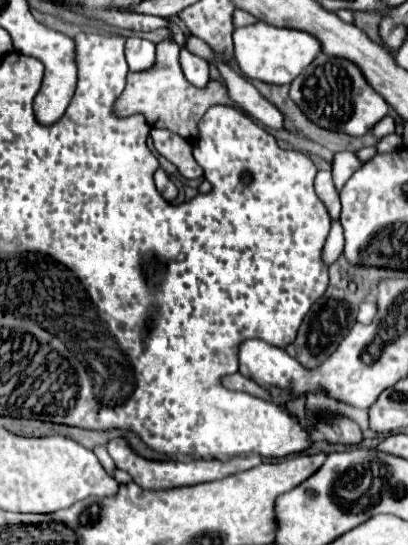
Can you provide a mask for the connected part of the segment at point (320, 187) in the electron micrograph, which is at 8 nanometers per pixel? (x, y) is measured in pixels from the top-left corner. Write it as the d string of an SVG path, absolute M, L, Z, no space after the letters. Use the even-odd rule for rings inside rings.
M318 172L316 174L316 194L320 200L324 200L326 204L330 204L334 198L336 198L336 190L334 190L334 184L332 184L332 174L330 172Z

